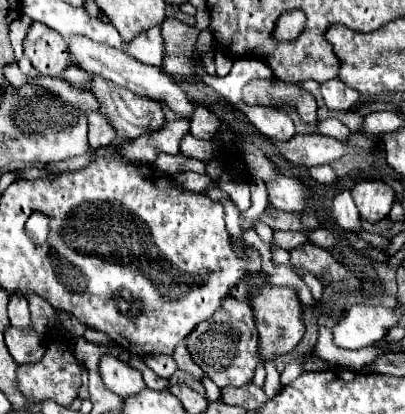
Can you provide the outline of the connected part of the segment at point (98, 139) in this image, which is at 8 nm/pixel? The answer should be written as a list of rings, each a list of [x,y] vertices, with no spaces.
[[[98,112],[88,114],[88,126],[90,126],[88,138],[90,138],[90,148],[92,150],[96,150],[100,146],[110,146],[116,140],[114,130],[108,126],[106,118],[102,118]]]

